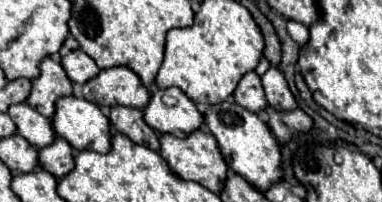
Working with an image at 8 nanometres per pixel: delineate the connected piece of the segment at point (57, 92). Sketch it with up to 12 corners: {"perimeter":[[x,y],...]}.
{"perimeter":[[41,60],[27,104],[45,118],[71,94],[63,66]]}

